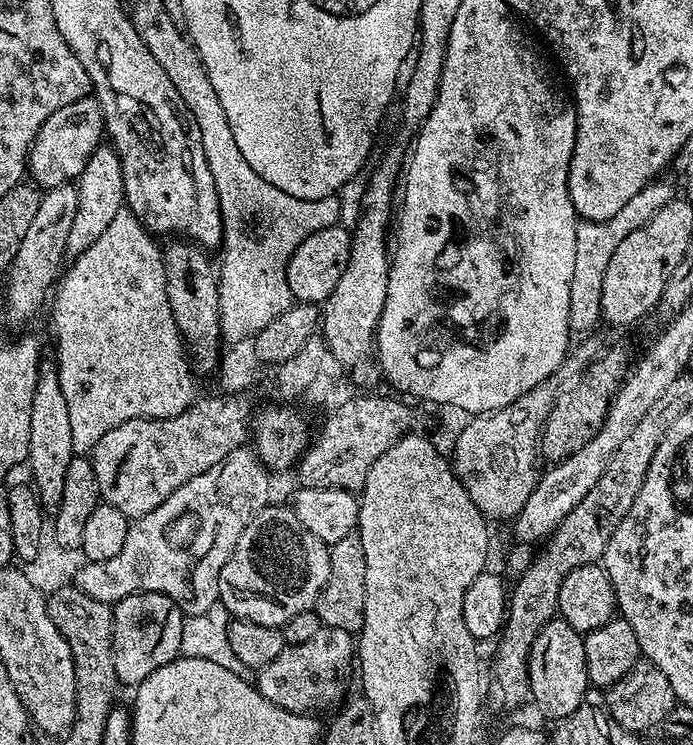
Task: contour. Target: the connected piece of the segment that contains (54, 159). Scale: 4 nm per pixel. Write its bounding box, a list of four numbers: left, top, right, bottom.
[26,95,105,190]

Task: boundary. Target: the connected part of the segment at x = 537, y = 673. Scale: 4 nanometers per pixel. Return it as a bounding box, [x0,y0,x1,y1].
[528,618,589,722]

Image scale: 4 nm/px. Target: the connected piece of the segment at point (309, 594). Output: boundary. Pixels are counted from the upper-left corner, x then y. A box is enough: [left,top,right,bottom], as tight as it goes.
[218,506,330,628]

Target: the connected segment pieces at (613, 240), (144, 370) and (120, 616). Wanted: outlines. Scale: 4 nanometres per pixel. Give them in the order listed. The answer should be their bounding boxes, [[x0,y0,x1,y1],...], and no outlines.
[[569,182,674,333],[52,211,197,446],[112,592,185,685]]

